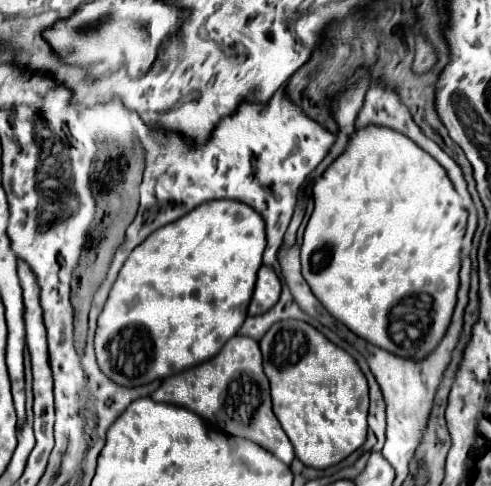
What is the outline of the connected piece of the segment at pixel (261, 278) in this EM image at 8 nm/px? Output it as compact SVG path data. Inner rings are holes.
M261 266L257 272L257 282L255 282L255 292L249 304L249 316L257 316L273 308L281 296L281 282L273 268Z

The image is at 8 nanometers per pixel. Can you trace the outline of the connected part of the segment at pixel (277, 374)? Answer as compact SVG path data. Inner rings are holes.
M283 320L269 328L269 332L259 342L263 352L263 370L271 384L273 412L281 422L287 438L295 448L295 456L311 468L329 468L339 464L351 452L355 452L367 436L367 408L369 408L369 388L367 380L357 366L357 362L339 346L329 342L311 324L301 320Z

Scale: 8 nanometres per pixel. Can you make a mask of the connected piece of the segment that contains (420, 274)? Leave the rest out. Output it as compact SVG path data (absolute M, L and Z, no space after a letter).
M379 126L353 132L345 152L317 178L315 210L303 234L301 272L325 310L359 338L409 358L427 356L443 338L457 302L467 210L445 168L407 136Z

